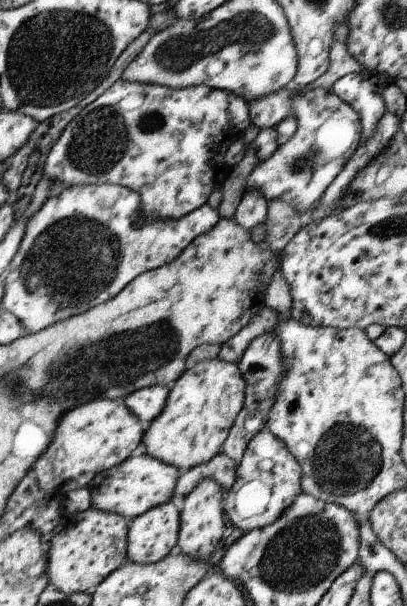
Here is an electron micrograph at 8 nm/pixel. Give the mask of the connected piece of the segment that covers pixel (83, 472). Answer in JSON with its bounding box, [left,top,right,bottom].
[33,399,146,498]

